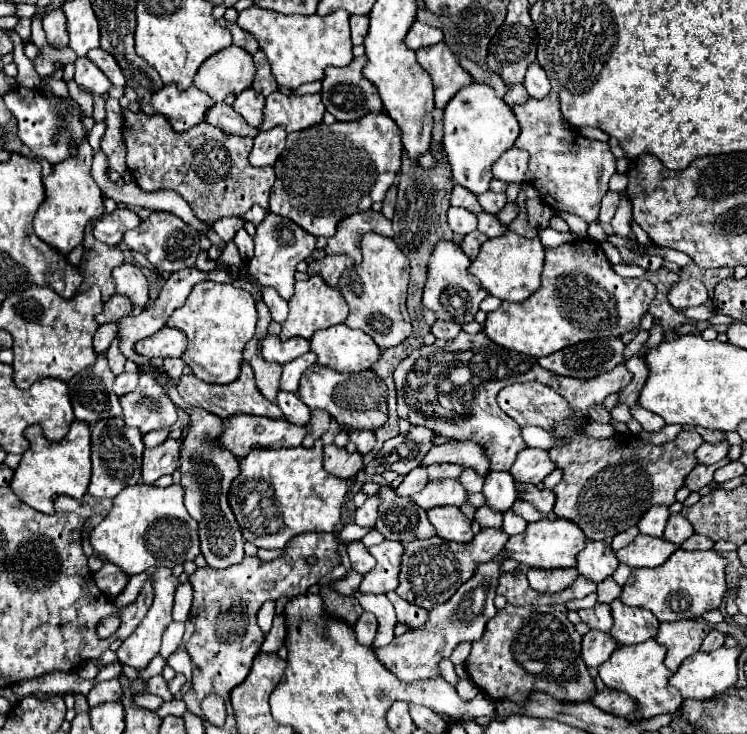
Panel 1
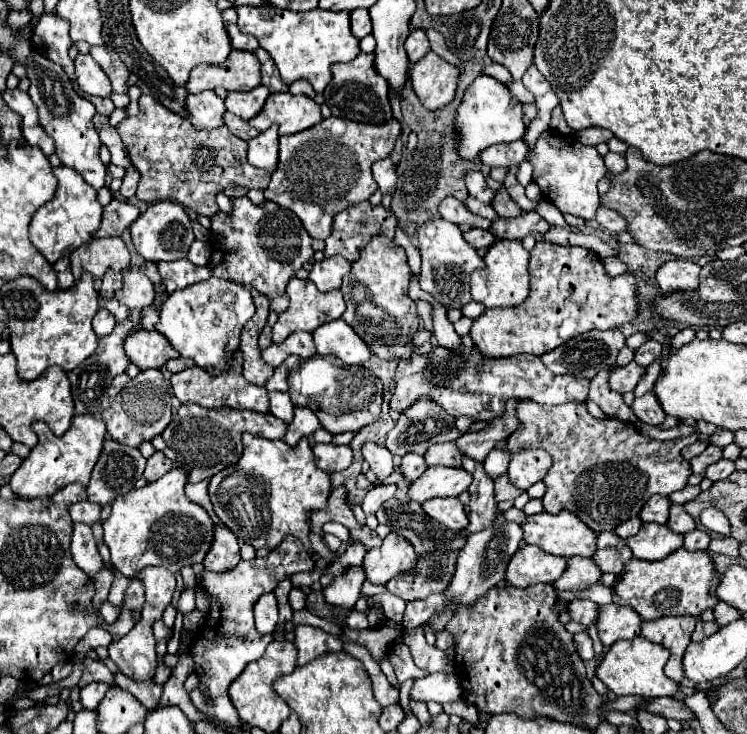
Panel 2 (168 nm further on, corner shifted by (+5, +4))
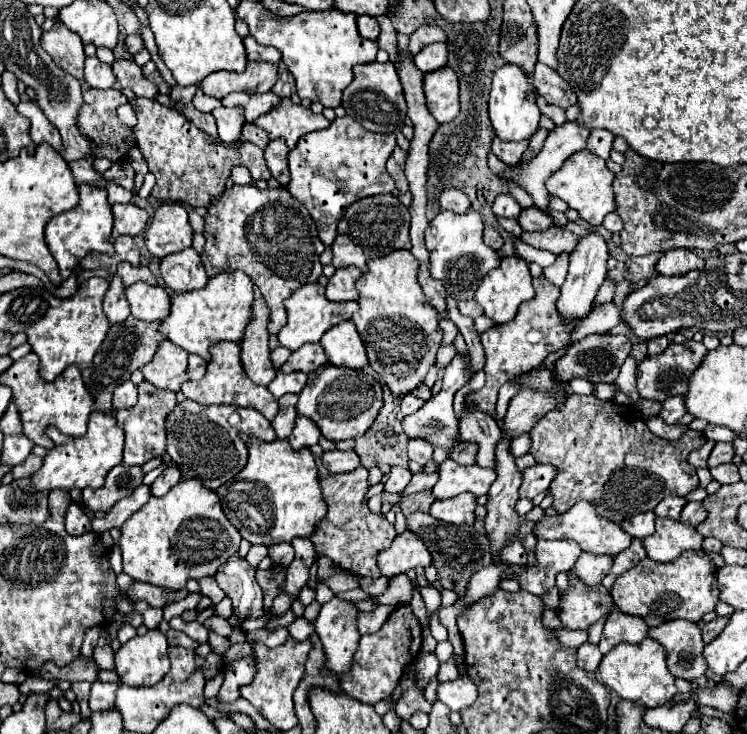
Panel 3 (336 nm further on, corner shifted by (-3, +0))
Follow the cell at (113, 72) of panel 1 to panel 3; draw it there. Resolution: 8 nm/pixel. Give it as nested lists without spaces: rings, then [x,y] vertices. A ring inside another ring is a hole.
[[[117,58],[113,64],[111,64],[119,84],[123,88],[129,88],[135,96],[143,96],[143,98],[155,98],[157,94],[157,88],[153,82],[149,82],[143,74],[141,74],[141,68],[133,62],[133,60],[127,60],[127,58]]]

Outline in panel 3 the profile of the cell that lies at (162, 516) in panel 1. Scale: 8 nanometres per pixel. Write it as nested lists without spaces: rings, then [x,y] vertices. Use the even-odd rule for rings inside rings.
[[[181,480],[165,496],[151,496],[149,502],[139,508],[123,526],[119,538],[119,550],[123,554],[123,572],[133,576],[139,582],[149,582],[153,586],[181,590],[189,578],[213,576],[221,564],[237,554],[241,534],[225,518],[219,496],[213,490],[207,490],[199,480]]]

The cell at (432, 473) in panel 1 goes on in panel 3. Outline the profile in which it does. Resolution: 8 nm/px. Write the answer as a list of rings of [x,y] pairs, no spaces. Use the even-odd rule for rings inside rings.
[[[459,442],[459,444],[449,452],[449,458],[451,458],[451,460],[457,460],[457,464],[471,466],[471,464],[475,464],[475,452],[477,452],[477,444]]]

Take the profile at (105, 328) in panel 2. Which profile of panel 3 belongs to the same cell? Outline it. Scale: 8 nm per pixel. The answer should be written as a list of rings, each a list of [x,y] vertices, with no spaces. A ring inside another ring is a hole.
[[[113,276],[113,280],[111,280],[111,286],[109,286],[109,290],[105,294],[105,302],[103,302],[103,312],[111,324],[121,324],[129,316],[129,304],[125,300],[123,282],[119,276]]]

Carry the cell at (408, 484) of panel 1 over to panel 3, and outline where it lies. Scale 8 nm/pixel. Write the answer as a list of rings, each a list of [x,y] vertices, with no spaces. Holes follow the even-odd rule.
[[[409,440],[409,460],[425,466],[431,460],[433,446],[427,440]]]

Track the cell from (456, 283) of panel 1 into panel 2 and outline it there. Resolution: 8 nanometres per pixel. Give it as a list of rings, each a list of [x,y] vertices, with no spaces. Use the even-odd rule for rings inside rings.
[[[445,218],[427,220],[423,226],[419,226],[417,246],[421,250],[421,278],[419,284],[425,292],[431,292],[443,306],[447,308],[461,308],[467,302],[471,302],[469,294],[469,274],[477,268],[483,268],[485,262],[477,254],[477,250],[463,240],[463,234],[459,226],[451,224]]]

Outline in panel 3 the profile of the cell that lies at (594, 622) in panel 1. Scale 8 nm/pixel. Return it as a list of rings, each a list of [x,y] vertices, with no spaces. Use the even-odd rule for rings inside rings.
[[[569,572],[569,582],[573,590],[561,594],[559,602],[559,618],[565,628],[569,630],[587,630],[591,624],[595,624],[611,606],[609,590],[603,586],[587,588],[579,580],[575,580],[575,574]]]

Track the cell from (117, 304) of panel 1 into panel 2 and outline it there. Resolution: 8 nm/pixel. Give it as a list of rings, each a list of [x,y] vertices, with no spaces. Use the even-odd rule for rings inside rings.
[[[107,270],[103,276],[103,284],[101,284],[101,294],[111,298],[117,288],[123,286],[123,272],[115,272],[115,270]]]

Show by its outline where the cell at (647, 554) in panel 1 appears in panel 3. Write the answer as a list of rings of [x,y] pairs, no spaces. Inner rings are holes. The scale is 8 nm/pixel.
[[[657,518],[655,534],[643,540],[647,556],[655,562],[673,562],[685,550],[699,550],[703,536],[681,522],[669,518]]]

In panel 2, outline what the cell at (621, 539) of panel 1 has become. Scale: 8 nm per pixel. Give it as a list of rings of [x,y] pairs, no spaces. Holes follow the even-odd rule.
[[[631,518],[631,520],[627,520],[627,522],[623,522],[623,524],[619,524],[617,528],[615,528],[615,534],[619,536],[619,538],[623,538],[623,540],[627,540],[627,538],[631,538],[631,536],[635,536],[639,530],[641,530],[641,520],[639,518]]]

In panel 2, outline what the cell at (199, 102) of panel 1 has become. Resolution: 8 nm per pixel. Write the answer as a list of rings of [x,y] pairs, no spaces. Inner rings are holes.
[[[207,90],[201,94],[189,94],[187,96],[187,110],[189,120],[199,130],[215,130],[223,126],[223,114],[225,114],[225,102],[215,92]]]

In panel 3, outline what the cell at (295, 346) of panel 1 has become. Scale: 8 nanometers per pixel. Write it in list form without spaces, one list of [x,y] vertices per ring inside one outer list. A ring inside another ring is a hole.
[[[317,342],[317,344],[303,344],[303,348],[295,350],[289,360],[281,366],[281,372],[295,372],[295,370],[301,370],[301,372],[313,372],[315,368],[327,364],[327,356],[325,356],[325,350],[323,346]]]

